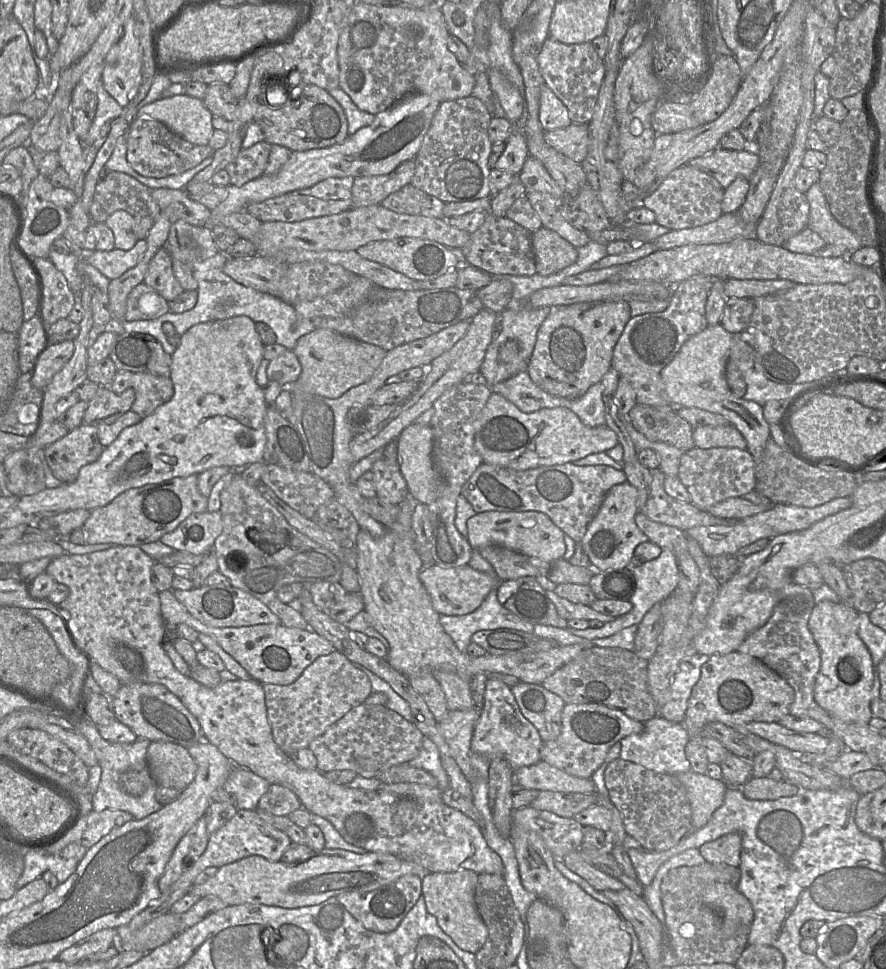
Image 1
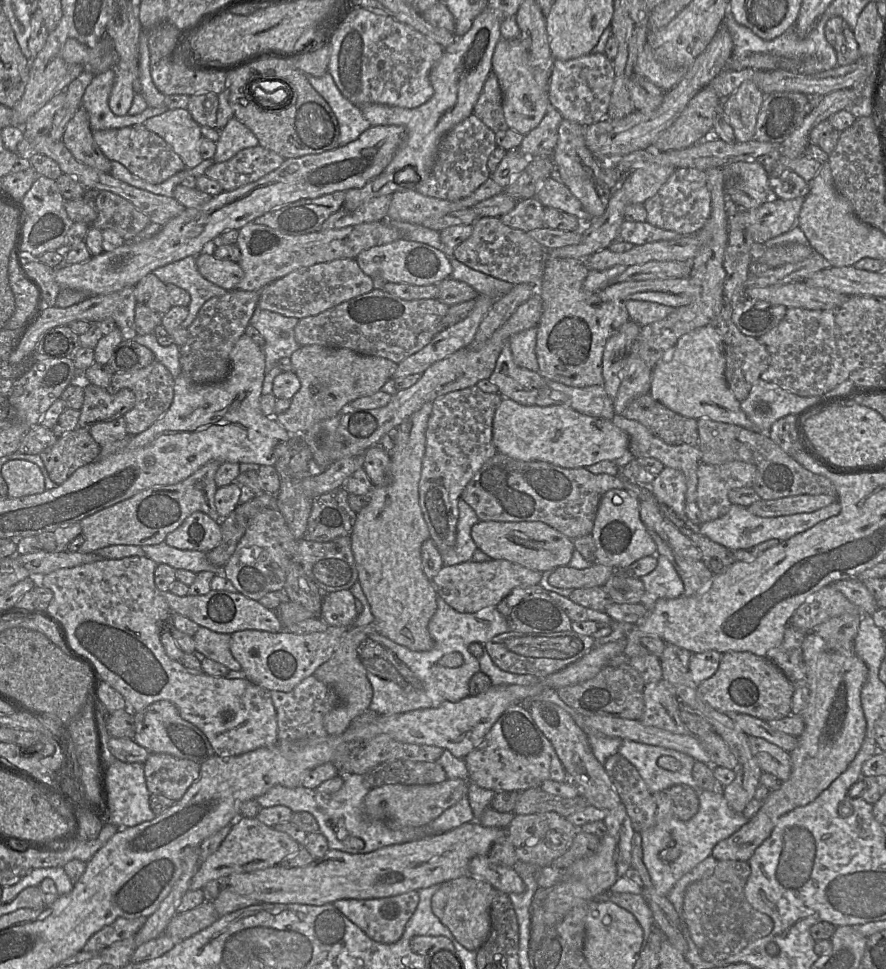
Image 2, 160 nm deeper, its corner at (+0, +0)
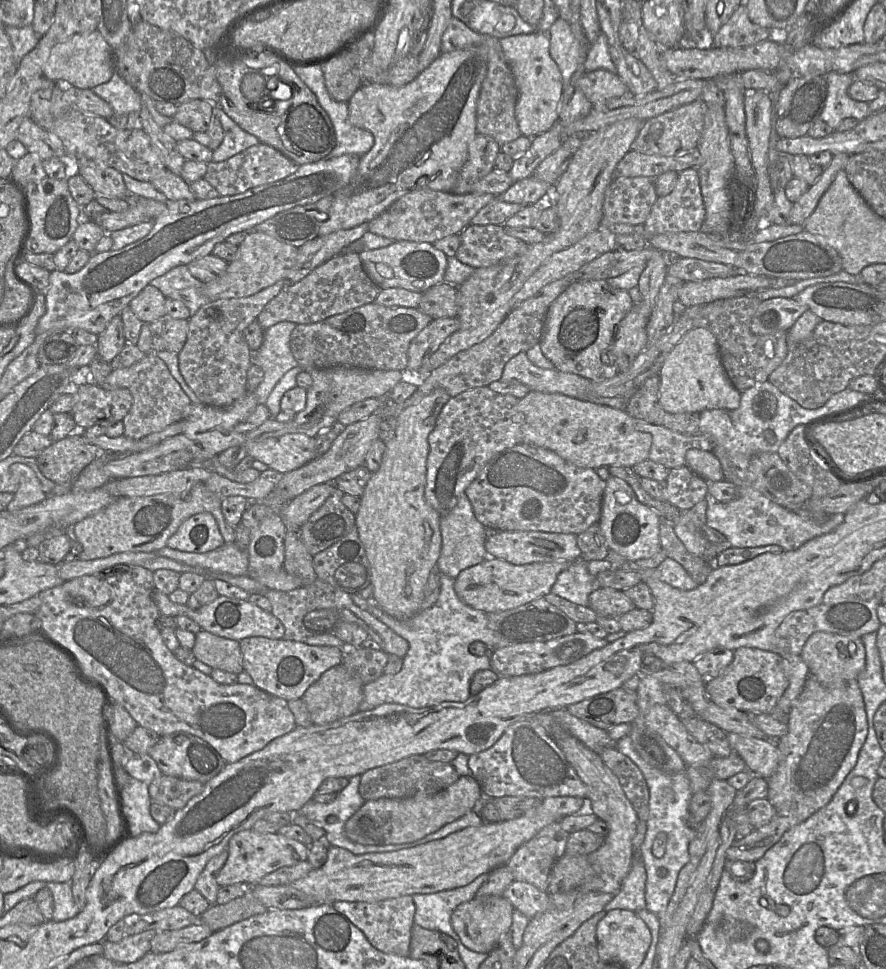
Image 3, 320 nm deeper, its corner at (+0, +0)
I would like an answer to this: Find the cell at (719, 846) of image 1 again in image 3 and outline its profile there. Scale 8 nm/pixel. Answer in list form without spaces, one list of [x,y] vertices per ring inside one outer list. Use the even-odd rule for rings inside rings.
[[[809,675],[788,714],[787,725],[787,733],[775,741],[779,750],[778,766],[767,778],[767,799],[774,807],[775,814],[768,824],[755,828],[743,838],[737,838],[726,851],[727,860],[756,862],[781,839],[787,830],[805,821],[830,802],[846,776],[855,767],[859,751],[867,737],[867,715],[857,679],[849,680],[836,688],[827,688]]]

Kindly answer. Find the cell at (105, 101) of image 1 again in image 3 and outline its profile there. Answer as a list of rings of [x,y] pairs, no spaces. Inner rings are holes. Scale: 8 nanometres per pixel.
[[[116,71],[108,82],[91,90],[111,106],[114,115],[139,113],[142,107],[141,94],[126,83]]]

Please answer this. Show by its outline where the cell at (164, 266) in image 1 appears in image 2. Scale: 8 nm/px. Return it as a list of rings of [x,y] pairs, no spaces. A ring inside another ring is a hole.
[[[153,272],[144,276],[135,286],[137,303],[164,315],[172,307],[167,286]]]

